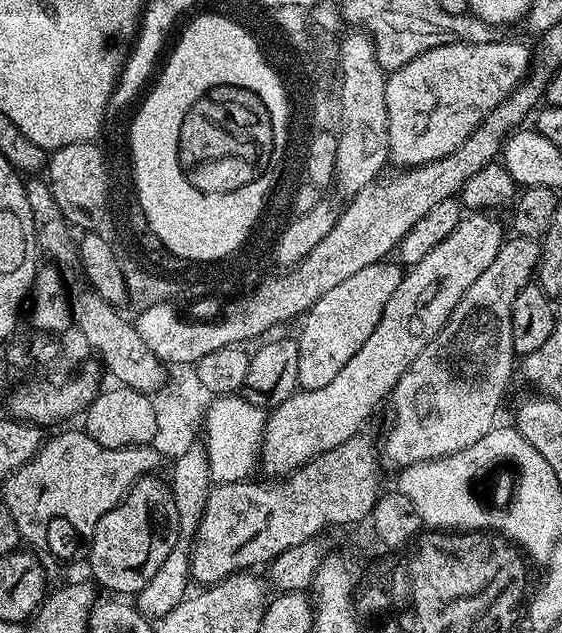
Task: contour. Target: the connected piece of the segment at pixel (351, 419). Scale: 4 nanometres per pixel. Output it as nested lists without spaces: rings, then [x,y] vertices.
[[[484,211],[462,215],[459,226],[455,226],[455,230],[451,230],[451,234],[447,234],[447,238],[443,238],[443,242],[439,242],[439,246],[435,246],[435,250],[431,250],[431,254],[427,254],[423,262],[412,265],[402,275],[399,286],[395,286],[395,294],[387,298],[387,306],[383,310],[383,318],[379,318],[379,326],[371,330],[371,338],[367,338],[367,342],[359,346],[355,358],[351,358],[351,362],[347,362],[347,366],[343,366],[343,370],[339,370],[339,374],[335,374],[335,378],[327,382],[327,386],[314,392],[298,390],[291,398],[287,398],[287,402],[266,415],[264,441],[259,453],[259,468],[269,475],[266,477],[290,476],[314,456],[347,443],[352,436],[358,435],[364,429],[361,427],[364,426],[365,419],[376,410],[377,403],[384,396],[385,399],[392,397],[393,388],[399,378],[403,378],[411,362],[415,362],[415,358],[423,354],[423,346],[427,346],[427,342],[431,342],[431,338],[435,338],[439,330],[443,330],[447,318],[451,318],[455,306],[459,306],[471,282],[475,282],[475,278],[479,278],[479,274],[483,274],[483,270],[487,270],[487,266],[495,262],[495,254],[499,254],[507,236],[495,216]]]

